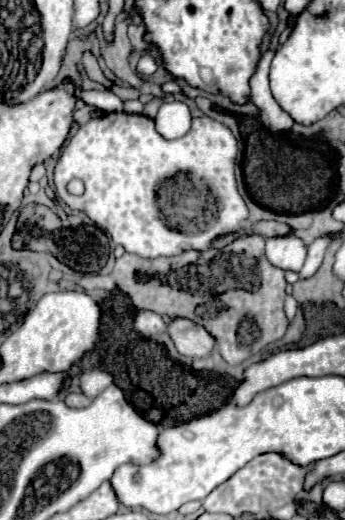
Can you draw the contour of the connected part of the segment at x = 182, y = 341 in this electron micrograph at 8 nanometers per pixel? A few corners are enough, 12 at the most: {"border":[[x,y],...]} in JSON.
{"border":[[171,319],[167,333],[177,351],[205,357],[213,337],[191,319]]}

